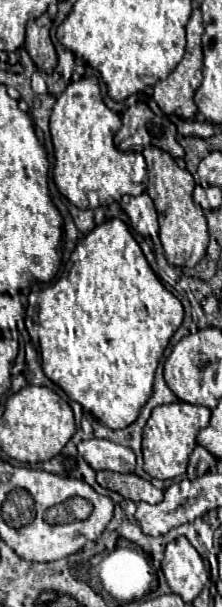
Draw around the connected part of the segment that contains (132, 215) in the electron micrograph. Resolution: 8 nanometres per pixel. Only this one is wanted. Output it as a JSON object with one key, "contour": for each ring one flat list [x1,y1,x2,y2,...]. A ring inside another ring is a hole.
{"contour":[[146,192,140,196,126,196,120,204,128,214,134,232,138,232,142,238,158,234,158,216,154,210,154,202]]}

